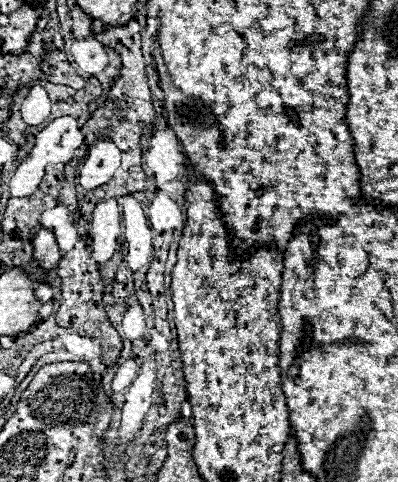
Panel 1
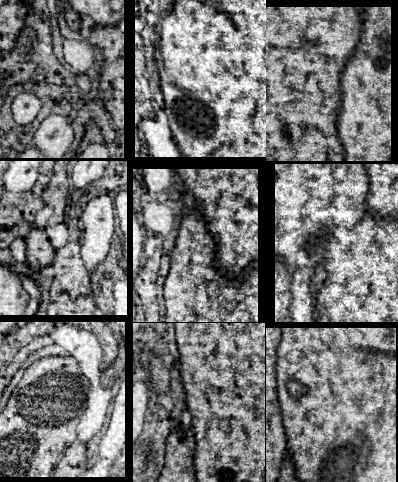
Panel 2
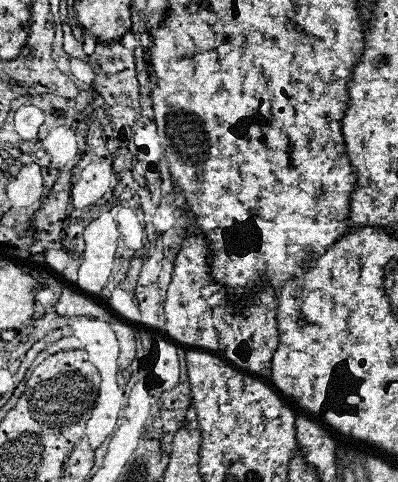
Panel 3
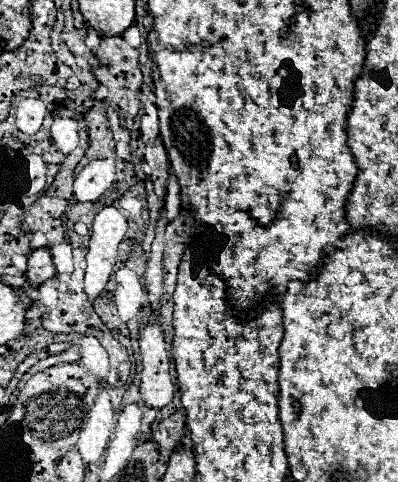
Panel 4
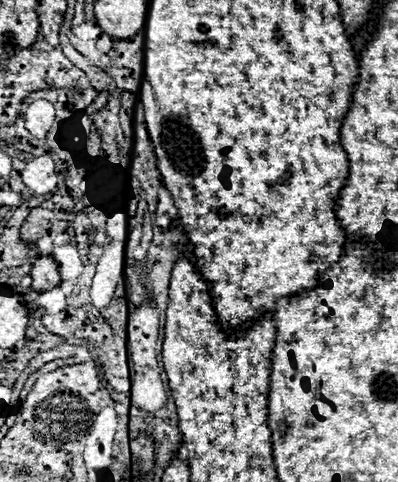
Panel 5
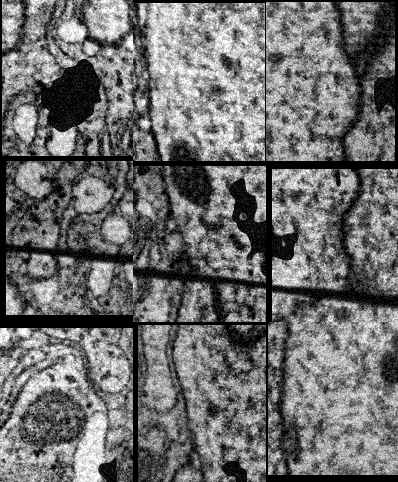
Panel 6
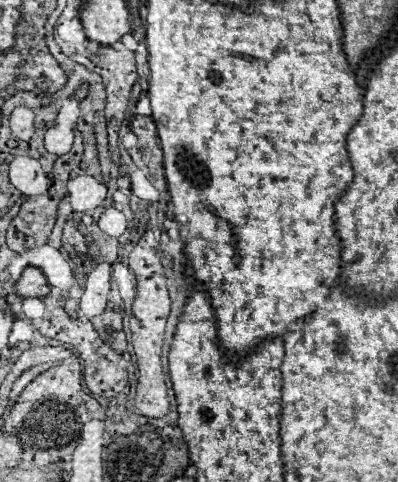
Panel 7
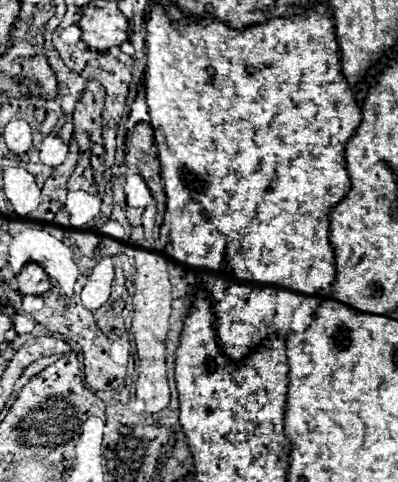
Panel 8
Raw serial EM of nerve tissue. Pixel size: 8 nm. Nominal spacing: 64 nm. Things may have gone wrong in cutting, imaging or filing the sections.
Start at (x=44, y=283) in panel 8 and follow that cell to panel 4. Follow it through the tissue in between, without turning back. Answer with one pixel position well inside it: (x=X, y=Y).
(x=40, y=267)

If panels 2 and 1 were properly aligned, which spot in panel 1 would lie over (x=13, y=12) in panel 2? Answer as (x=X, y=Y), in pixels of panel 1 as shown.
(x=22, y=15)

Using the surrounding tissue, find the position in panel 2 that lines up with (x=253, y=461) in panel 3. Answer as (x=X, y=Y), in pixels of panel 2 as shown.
(x=246, y=474)

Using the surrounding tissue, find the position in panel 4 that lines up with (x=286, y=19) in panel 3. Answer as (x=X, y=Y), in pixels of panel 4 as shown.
(x=287, y=16)

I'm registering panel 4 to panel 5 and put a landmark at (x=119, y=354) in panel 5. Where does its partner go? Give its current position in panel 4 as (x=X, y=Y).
(x=112, y=354)

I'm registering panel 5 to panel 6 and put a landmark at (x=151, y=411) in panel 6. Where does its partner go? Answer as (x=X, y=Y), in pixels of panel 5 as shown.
(x=140, y=415)

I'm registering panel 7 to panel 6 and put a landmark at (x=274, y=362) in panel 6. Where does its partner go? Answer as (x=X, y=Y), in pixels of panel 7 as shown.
(x=271, y=376)

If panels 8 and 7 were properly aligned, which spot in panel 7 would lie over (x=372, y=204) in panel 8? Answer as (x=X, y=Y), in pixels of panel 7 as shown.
(x=374, y=196)

